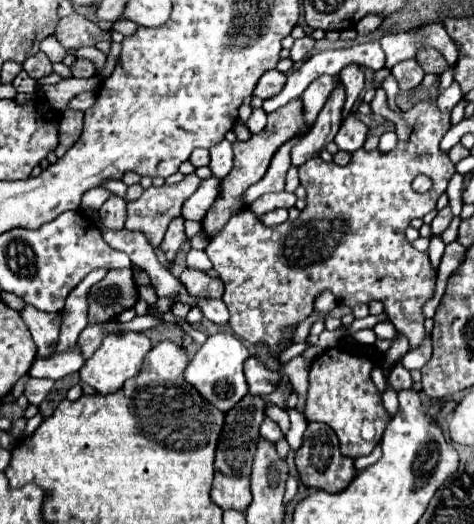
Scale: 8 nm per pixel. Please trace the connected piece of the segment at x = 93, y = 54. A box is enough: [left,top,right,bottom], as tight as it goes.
[76,45,106,71]

